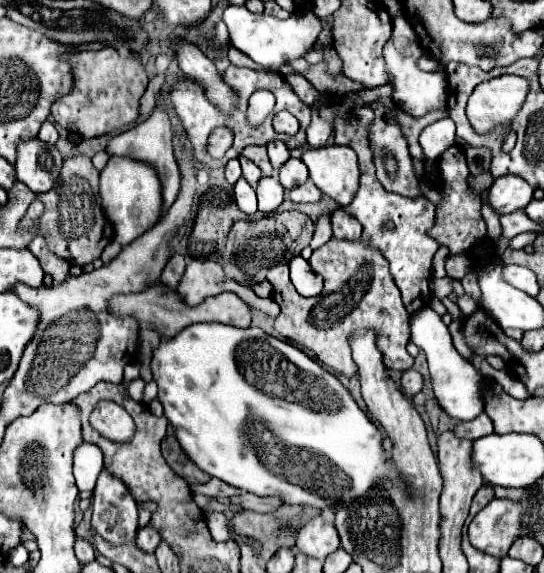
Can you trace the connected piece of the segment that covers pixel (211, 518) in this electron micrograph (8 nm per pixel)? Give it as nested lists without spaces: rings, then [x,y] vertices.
[[[208,513],[206,515],[206,525],[208,525],[214,541],[218,541],[218,537],[224,537],[224,541],[232,539],[230,531],[228,531],[228,519],[222,513]]]

